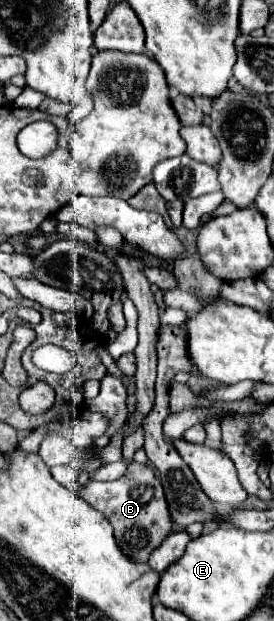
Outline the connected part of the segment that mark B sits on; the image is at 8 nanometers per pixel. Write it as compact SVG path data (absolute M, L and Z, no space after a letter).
M132 461L120 479L106 483L90 481L86 487L82 487L78 495L84 497L84 501L88 501L94 509L104 513L104 517L114 527L114 537L120 549L138 563L146 563L150 553L162 543L162 539L170 535L172 521L170 521L164 489L156 479L152 467L148 465L140 465Z

